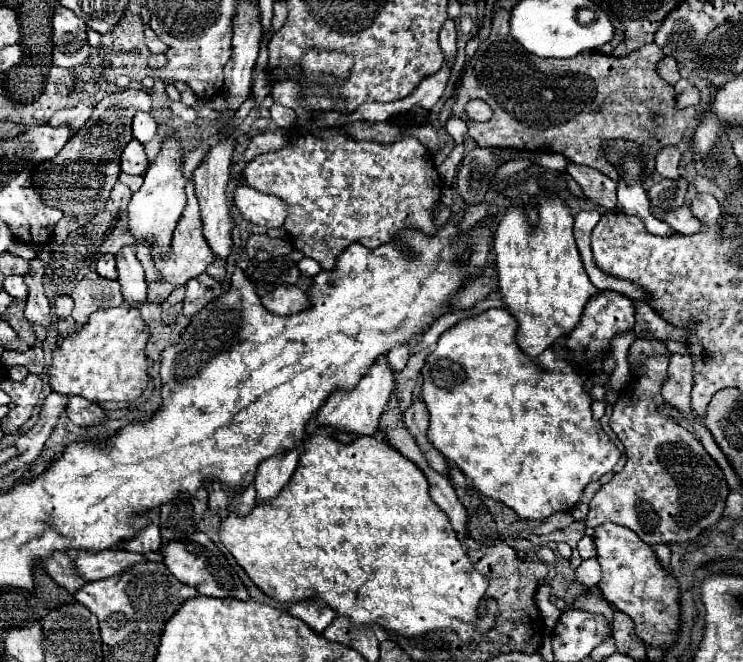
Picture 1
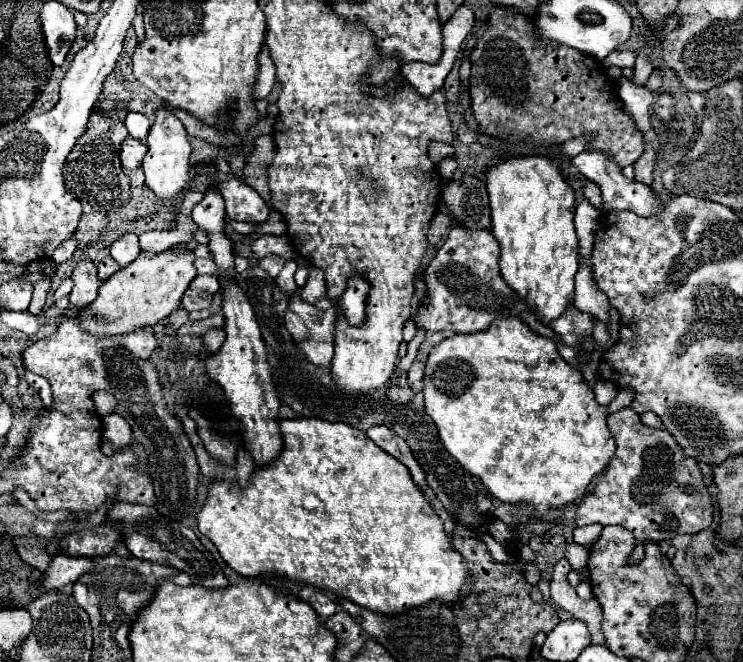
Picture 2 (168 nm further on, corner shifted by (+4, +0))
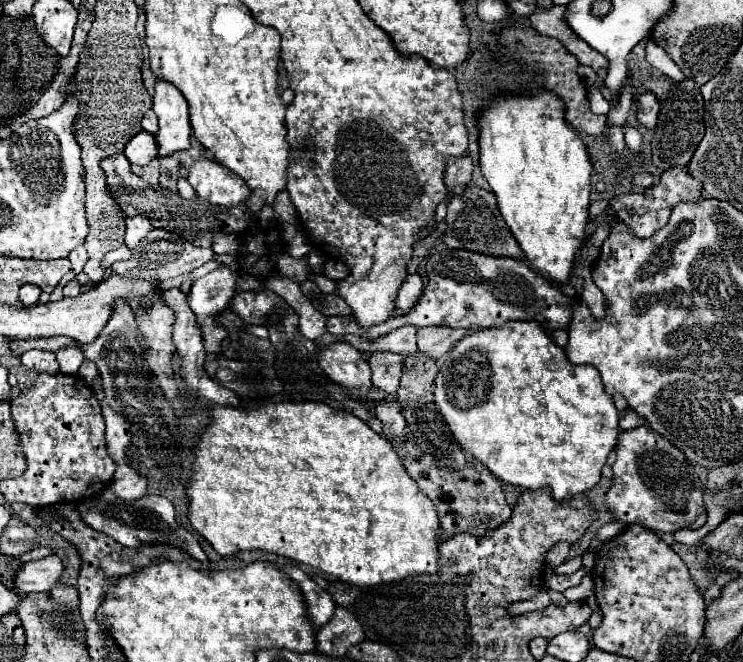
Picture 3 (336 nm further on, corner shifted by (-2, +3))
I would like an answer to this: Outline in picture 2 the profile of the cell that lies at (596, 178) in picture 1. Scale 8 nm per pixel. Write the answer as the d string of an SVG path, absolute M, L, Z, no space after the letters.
M589 181L589 183L585 185L583 193L585 193L587 201L589 201L595 209L601 209L601 191L599 191L599 187L597 187L595 183L591 183L591 181Z

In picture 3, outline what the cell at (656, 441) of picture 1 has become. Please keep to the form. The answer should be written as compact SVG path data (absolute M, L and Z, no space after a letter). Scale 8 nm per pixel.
M639 426L619 434L611 470L613 482L607 490L605 502L609 514L617 522L639 524L649 530L671 534L683 528L695 530L707 522L707 510L701 492L703 484L693 472L693 466L679 448L675 448L667 438L659 436L649 426Z

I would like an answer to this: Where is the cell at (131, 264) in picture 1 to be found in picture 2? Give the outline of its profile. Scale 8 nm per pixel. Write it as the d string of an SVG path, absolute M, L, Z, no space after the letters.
M125 233L111 245L111 255L121 267L127 267L139 253L139 237L135 233Z

